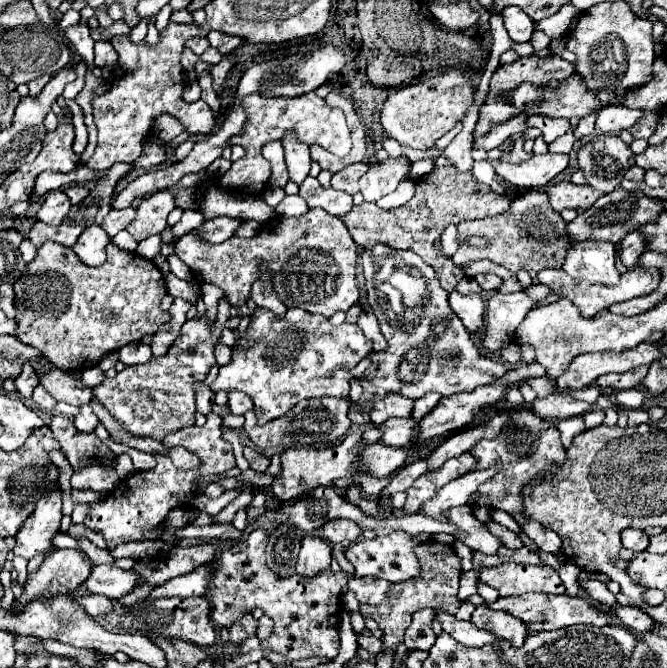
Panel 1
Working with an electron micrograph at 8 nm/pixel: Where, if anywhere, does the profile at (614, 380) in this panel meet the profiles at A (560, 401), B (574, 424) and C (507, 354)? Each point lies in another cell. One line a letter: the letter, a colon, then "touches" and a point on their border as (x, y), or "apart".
A: apart
B: apart
C: apart

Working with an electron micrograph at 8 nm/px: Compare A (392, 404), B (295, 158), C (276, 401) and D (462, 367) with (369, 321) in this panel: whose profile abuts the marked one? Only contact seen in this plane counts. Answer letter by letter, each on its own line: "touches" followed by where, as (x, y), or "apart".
A: apart
B: apart
C: touches (364, 335)
D: touches (380, 330)

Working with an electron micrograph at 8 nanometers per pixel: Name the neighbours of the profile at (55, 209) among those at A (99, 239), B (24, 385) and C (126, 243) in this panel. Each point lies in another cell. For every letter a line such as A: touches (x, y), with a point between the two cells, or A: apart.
A: apart
B: apart
C: apart

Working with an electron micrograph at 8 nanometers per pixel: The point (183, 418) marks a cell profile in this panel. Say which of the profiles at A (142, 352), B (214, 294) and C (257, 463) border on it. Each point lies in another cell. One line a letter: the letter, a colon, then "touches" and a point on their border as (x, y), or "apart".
A: touches (140, 363)
B: touches (216, 315)
C: apart

